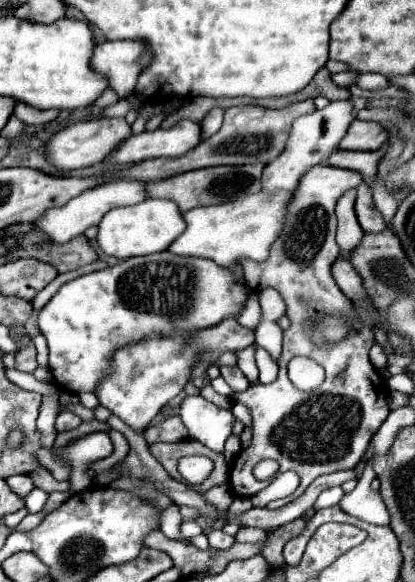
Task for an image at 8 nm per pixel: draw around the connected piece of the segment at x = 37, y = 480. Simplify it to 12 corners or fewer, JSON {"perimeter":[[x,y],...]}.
{"perimeter":[[45,467],[31,475],[33,483],[47,493],[69,491],[69,481],[55,481]]}

